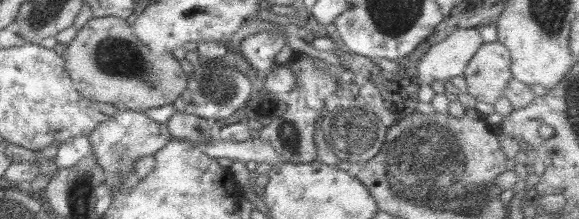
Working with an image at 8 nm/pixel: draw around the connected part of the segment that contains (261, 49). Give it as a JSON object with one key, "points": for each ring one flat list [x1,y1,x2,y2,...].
{"points":[[265,31,247,35,236,45,238,53,257,74,264,76,274,63,273,57,284,45,283,37,273,36]]}

